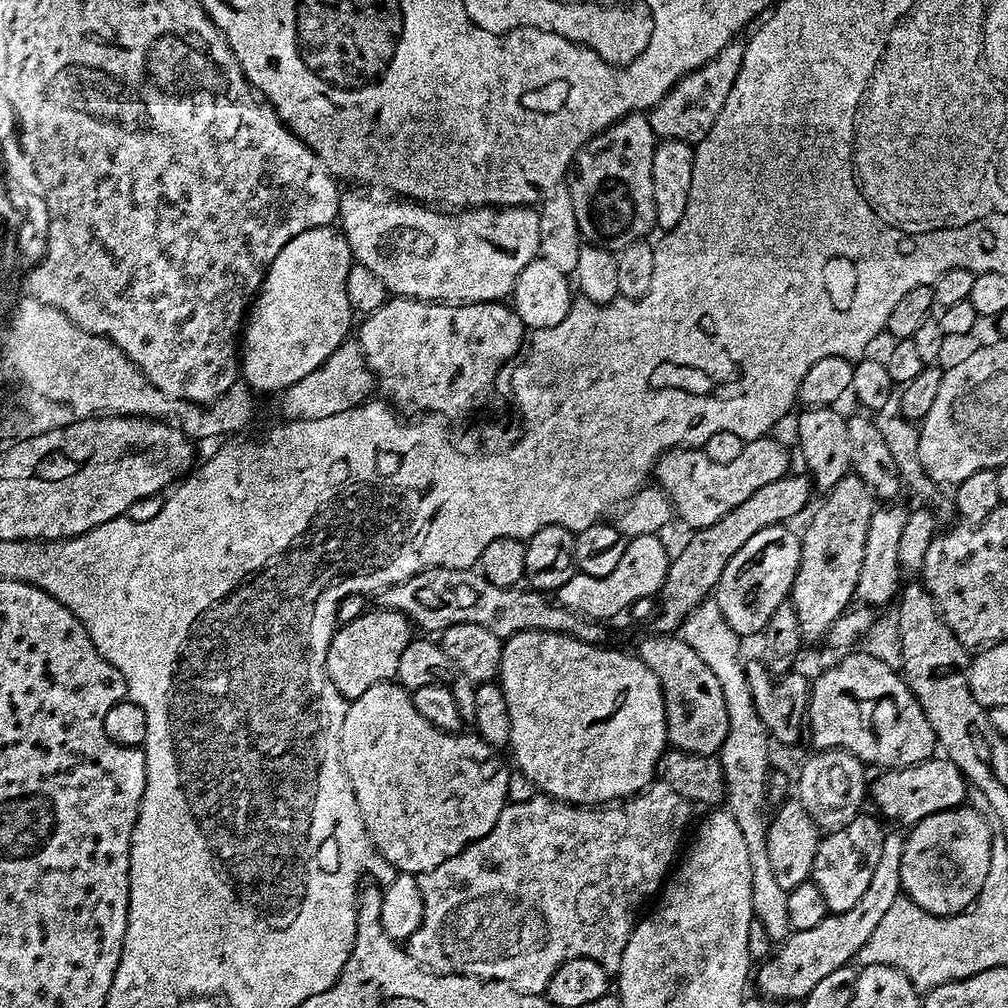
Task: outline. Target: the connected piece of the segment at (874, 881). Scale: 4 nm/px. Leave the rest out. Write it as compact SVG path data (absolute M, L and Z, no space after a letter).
M885 831L882 842L882 855L878 858L878 867L870 878L870 886L866 886L866 894L858 898L858 906L845 912L835 913L827 923L814 926L810 930L793 931L779 945L780 948L760 969L754 972L754 988L761 997L770 1000L794 1000L803 1002L826 978L826 974L834 974L834 970L851 965L856 960L858 950L866 946L866 938L874 934L878 922L886 915L886 910L902 895L900 875L902 874L902 858L904 857L905 833Z

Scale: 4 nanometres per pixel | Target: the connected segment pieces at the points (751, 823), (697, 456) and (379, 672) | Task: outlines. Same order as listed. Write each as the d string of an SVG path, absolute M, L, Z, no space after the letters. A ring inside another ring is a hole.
M715 598L703 600L682 625L682 639L714 670L718 686L722 686L722 698L726 698L726 714L730 714L730 730L718 759L724 768L726 785L726 804L732 816L738 822L746 841L746 850L751 866L751 906L753 917L764 926L767 934L783 941L790 932L788 923L788 893L774 879L771 873L767 821L762 820L764 804L766 805L766 785L770 775L768 768L768 744L770 733L765 728L762 718L754 704L752 691L748 685L748 674L745 665L740 665L741 637L726 622L722 610ZM756 832L756 836L754 836Z
M761 438L747 441L742 450L742 458L734 458L734 462L719 464L710 462L703 451L693 450L685 446L673 450L658 460L654 469L655 483L664 489L675 515L689 524L689 529L699 530L714 526L730 510L742 506L754 490L762 490L771 480L783 480L789 475L788 452L776 440Z
M368 610L349 624L337 627L328 648L328 673L344 699L357 700L370 686L389 683L398 670L402 650L414 638L414 625L401 614L391 610Z

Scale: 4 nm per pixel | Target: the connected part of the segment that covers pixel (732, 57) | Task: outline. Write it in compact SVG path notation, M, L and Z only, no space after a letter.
M733 42L716 54L710 62L698 70L686 74L647 113L650 130L654 130L657 141L677 140L693 146L701 144L710 134L710 126L718 122L730 90L734 90L734 78L742 70L744 44Z

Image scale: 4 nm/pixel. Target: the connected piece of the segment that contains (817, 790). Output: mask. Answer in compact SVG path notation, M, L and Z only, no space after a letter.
M822 750L819 751L816 755L818 756L810 757L809 760L806 761L805 764L801 766L800 781L798 781L797 784L795 781L794 784L794 796L795 799L799 800L803 808L806 809L807 812L810 814L810 818L812 819L812 821L816 823L817 828L823 830L825 833L836 832L839 830L839 828L845 828L845 826L847 826L850 822L854 822L854 818L856 816L861 815L863 808L860 807L862 807L864 804L864 798L866 802L866 797L869 795L870 792L870 776L867 776L867 774L864 773L864 771L866 771L866 765L864 761L859 760L859 758L853 755L852 752L846 752L843 750Z

